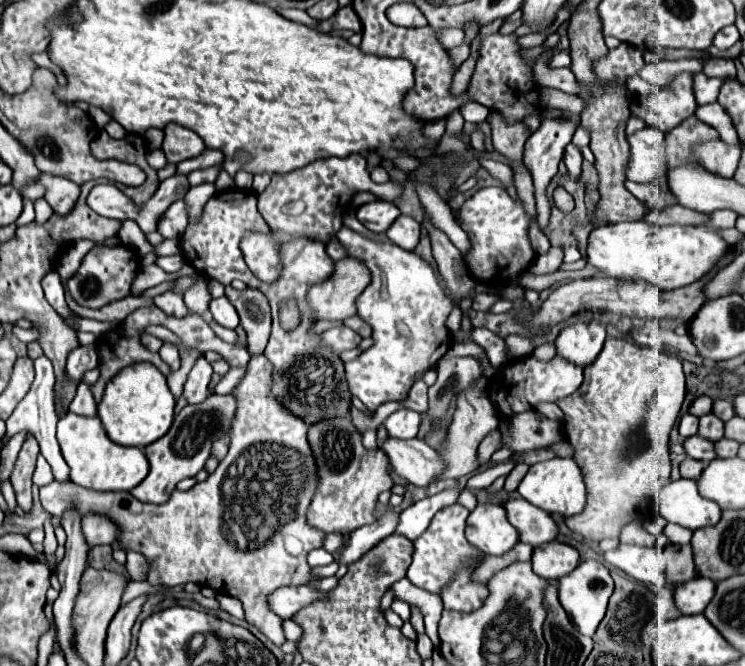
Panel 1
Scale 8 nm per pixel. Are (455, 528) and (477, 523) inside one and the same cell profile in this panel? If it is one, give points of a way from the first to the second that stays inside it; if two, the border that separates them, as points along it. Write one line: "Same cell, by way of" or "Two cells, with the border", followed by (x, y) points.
Two cells, with the border (470, 512), (466, 522), (465, 537), (473, 547), (482, 551), (484, 556)

